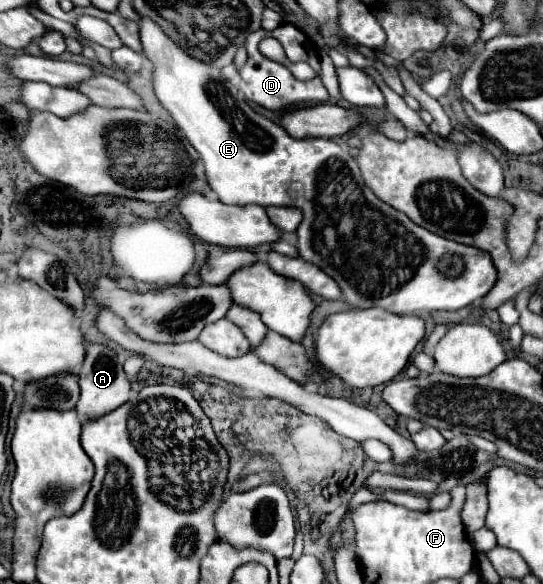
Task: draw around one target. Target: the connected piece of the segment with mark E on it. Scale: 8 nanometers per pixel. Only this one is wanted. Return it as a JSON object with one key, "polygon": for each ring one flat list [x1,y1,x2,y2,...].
{"polygon":[[141,16,139,18,139,38,143,44,143,56,153,64,153,86,155,86,155,94,159,98,159,102,163,104,163,108,169,110,169,114,173,116,175,124,183,130,185,138,191,142,191,146,199,152,203,164,205,164,205,174,209,180,209,186,215,190,215,194,219,196,221,202,225,204,235,204,235,206,247,206,249,202,263,202,265,206,297,206,303,210,303,222,297,228,297,238,299,238,299,254,303,260,317,264,323,272,327,272,341,288,345,300,353,306,353,308,385,308,393,314,429,314,435,310,459,310,465,308,469,304,473,304,475,300,481,300,493,286,497,280,497,268,491,260,491,256,487,256,487,252,473,248,473,246,465,246,453,240,447,240,443,236,437,236,433,232,427,232,425,228,417,226,415,222,411,222,403,212,387,206,383,200,379,200,369,188,365,188,365,182,361,178,357,160,345,152,337,142,333,140,325,140,325,138,303,138,303,140,295,140,291,138,279,124,267,120,265,116,257,114,247,102,245,96,237,90,237,86,233,86,229,80,223,78,219,68,211,68,211,64,203,64,201,60,195,60,191,56,187,56,169,36,165,36,165,32,149,18,149,16]]}

